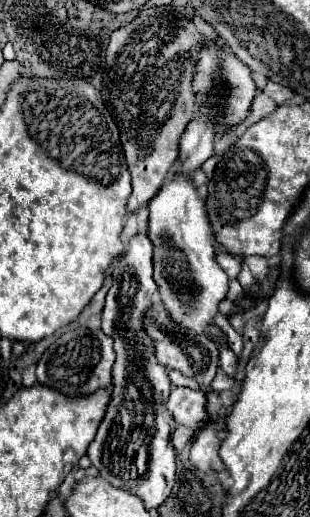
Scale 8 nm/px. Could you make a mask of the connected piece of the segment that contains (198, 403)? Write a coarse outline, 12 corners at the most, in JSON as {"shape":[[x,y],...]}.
{"shape":[[173,387],[167,409],[177,425],[207,423],[201,389]]}

